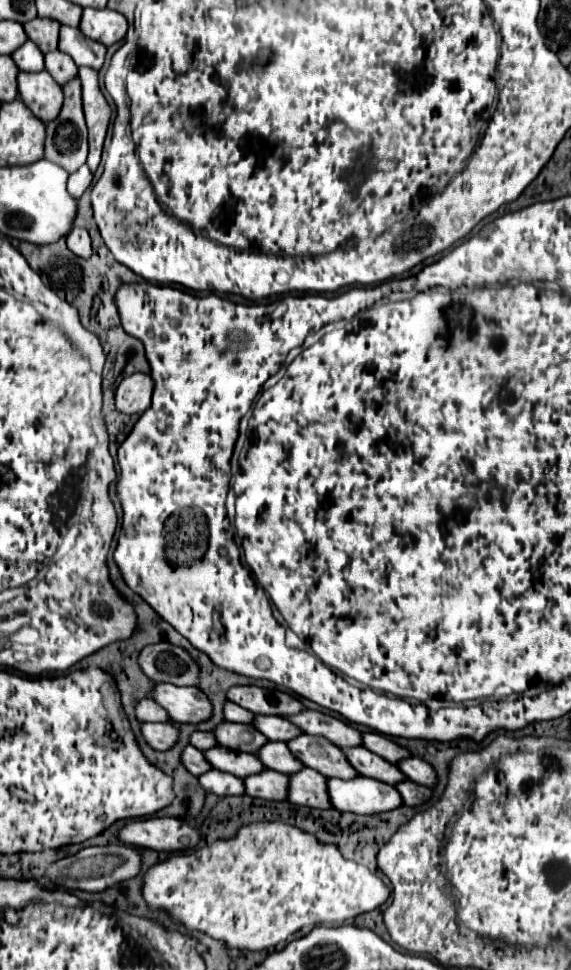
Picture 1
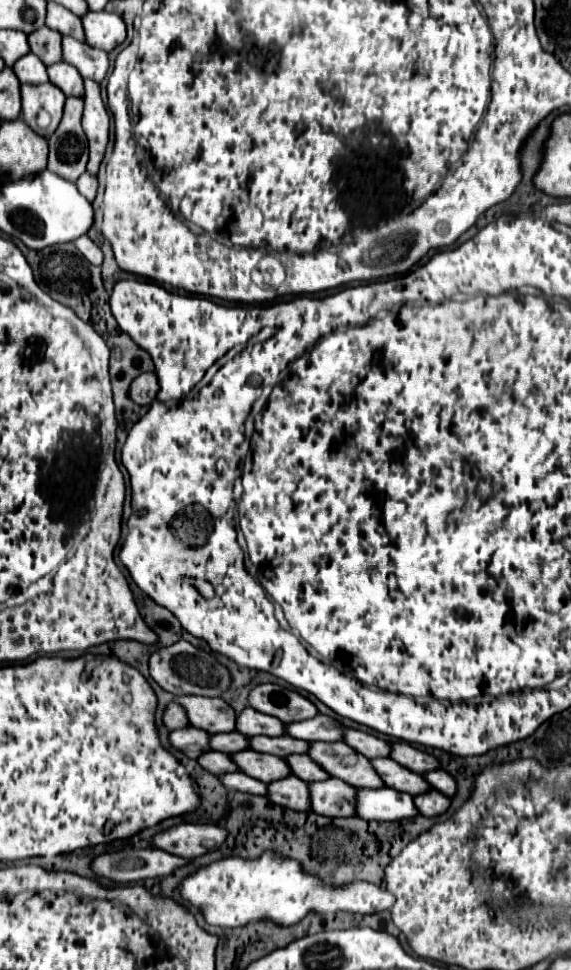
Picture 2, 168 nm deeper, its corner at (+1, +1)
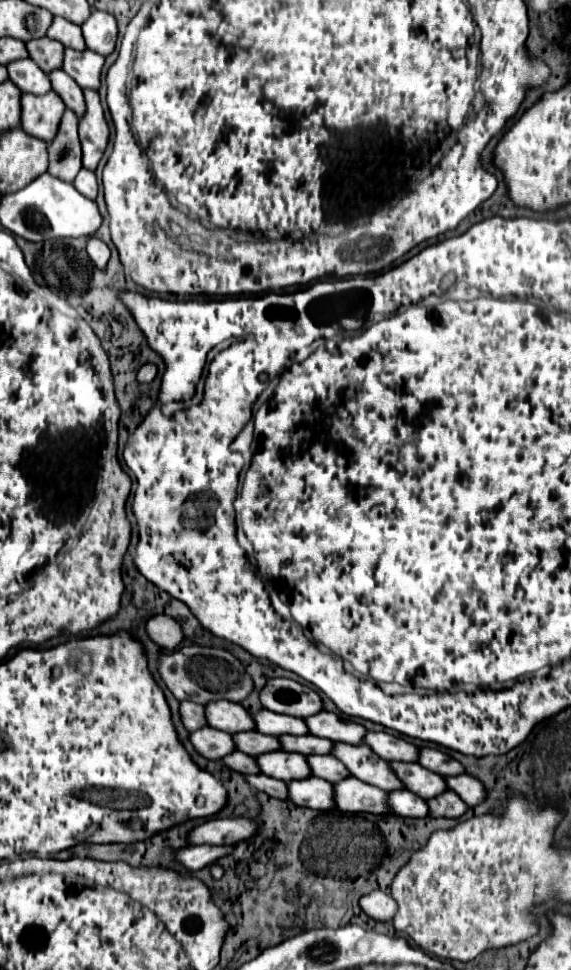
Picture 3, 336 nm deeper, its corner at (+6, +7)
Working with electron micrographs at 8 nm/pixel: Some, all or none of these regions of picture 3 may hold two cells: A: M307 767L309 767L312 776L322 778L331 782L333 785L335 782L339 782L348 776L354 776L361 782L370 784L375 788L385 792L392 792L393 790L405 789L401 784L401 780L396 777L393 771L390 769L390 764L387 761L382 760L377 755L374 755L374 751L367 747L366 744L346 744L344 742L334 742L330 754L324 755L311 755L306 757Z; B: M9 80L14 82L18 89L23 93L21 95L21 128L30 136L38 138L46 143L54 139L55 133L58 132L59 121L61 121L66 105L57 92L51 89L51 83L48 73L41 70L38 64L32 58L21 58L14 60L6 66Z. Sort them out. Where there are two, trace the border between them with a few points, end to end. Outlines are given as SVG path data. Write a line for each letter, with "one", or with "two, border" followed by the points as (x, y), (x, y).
A: two, border (329, 754), (336, 758), (350, 775)
B: two, border (51, 89), (40, 94), (29, 91), (23, 93)

